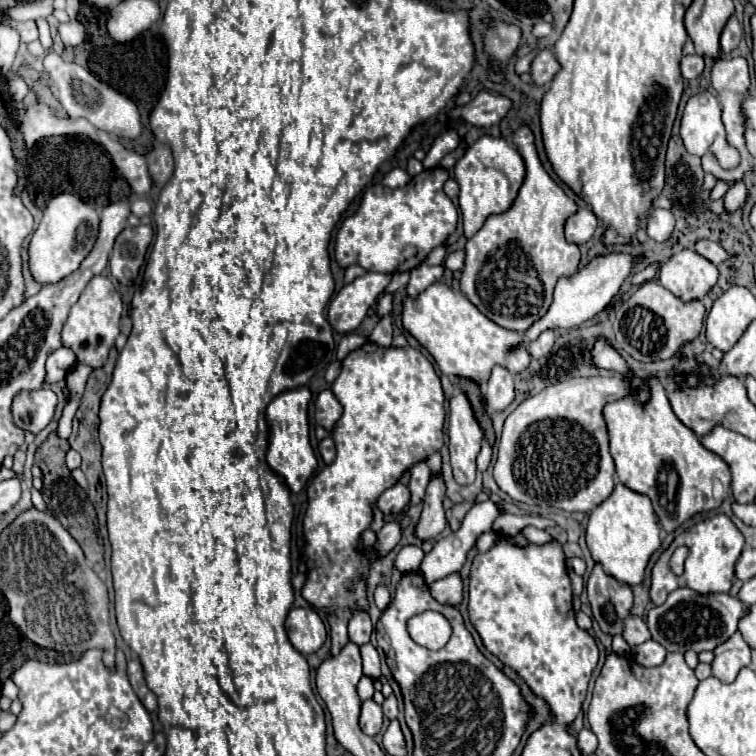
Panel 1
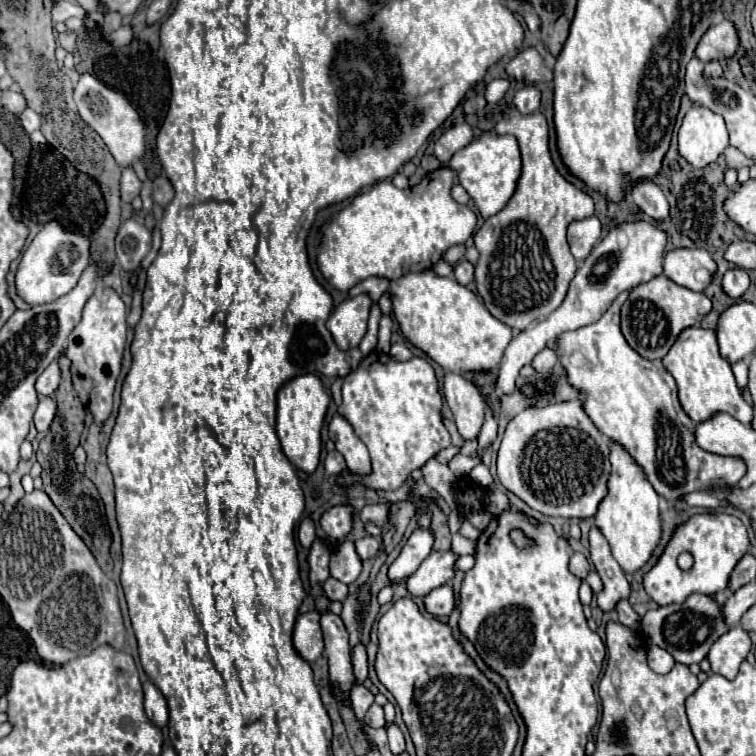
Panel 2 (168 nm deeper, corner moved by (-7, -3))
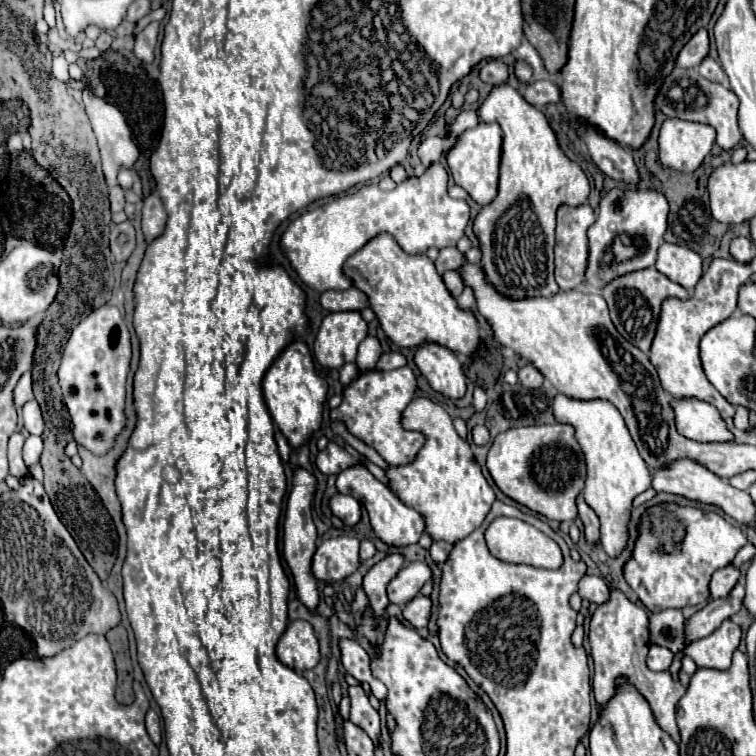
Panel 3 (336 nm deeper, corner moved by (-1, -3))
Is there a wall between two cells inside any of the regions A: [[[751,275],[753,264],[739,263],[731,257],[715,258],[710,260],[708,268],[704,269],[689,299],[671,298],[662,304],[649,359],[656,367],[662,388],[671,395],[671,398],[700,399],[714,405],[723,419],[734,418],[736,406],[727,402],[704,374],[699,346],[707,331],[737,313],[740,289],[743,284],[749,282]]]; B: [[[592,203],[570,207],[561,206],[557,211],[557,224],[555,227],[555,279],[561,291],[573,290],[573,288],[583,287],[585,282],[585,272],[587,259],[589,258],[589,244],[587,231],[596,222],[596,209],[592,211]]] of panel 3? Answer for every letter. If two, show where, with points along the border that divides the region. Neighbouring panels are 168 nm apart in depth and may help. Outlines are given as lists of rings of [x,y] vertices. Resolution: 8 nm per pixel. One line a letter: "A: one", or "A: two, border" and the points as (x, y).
A: one
B: one

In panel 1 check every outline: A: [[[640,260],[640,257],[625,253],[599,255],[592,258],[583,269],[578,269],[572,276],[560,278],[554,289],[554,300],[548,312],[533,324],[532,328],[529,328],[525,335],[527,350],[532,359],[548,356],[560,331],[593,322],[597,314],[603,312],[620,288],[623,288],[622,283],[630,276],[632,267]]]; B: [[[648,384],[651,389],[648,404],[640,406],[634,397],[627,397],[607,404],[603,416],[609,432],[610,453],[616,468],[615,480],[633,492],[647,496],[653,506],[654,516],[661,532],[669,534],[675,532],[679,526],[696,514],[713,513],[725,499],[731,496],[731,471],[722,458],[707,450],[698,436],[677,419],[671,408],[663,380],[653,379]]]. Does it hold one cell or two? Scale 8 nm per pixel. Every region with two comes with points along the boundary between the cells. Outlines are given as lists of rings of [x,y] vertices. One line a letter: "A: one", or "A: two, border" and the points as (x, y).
A: two, border (560, 330), (557, 328), (545, 328), (534, 339), (527, 342)
B: one

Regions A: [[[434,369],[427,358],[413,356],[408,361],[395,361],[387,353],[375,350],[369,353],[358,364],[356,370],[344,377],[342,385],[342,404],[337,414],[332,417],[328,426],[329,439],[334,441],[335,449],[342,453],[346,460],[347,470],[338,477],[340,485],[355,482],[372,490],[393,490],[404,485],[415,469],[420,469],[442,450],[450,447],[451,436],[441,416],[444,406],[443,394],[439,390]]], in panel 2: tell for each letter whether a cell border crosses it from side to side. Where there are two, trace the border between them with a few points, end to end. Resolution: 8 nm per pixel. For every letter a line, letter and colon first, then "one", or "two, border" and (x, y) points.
A: two, border (337, 414), (350, 425), (366, 446), (371, 463), (371, 471), (363, 476), (347, 470)

